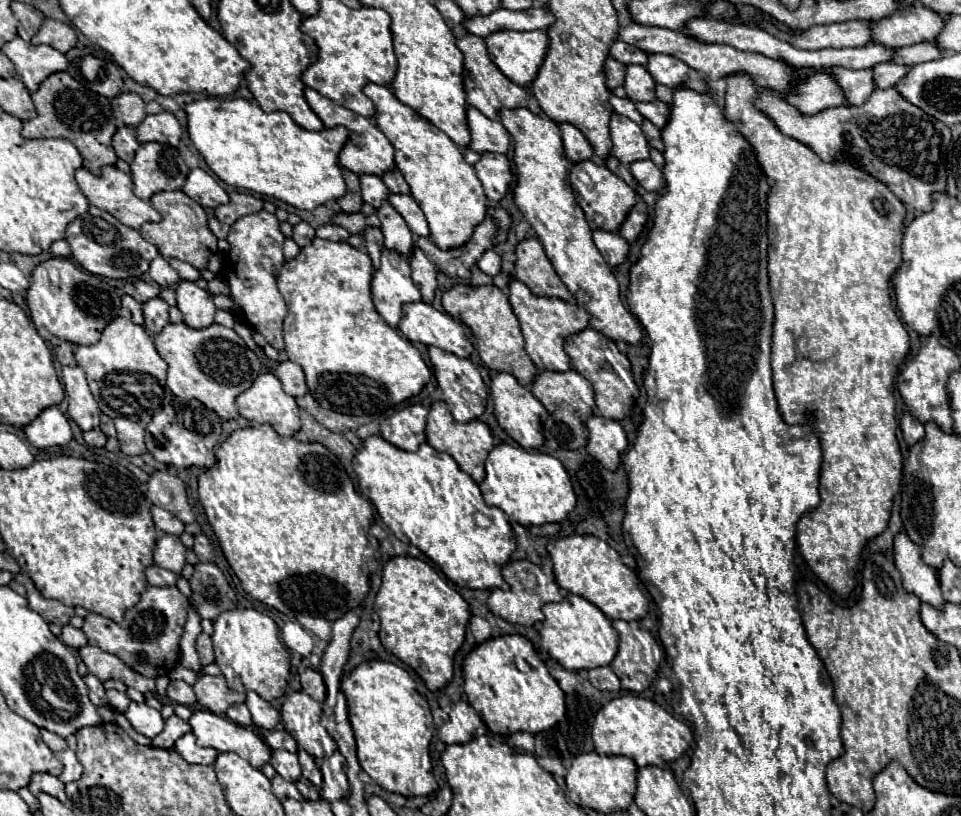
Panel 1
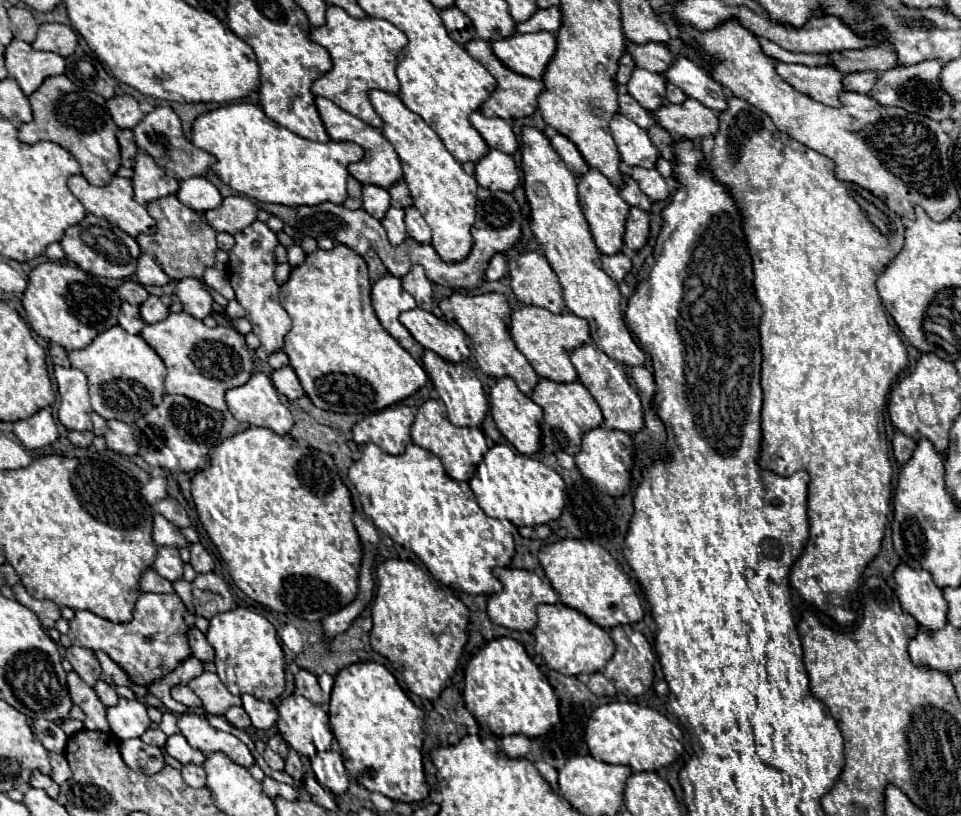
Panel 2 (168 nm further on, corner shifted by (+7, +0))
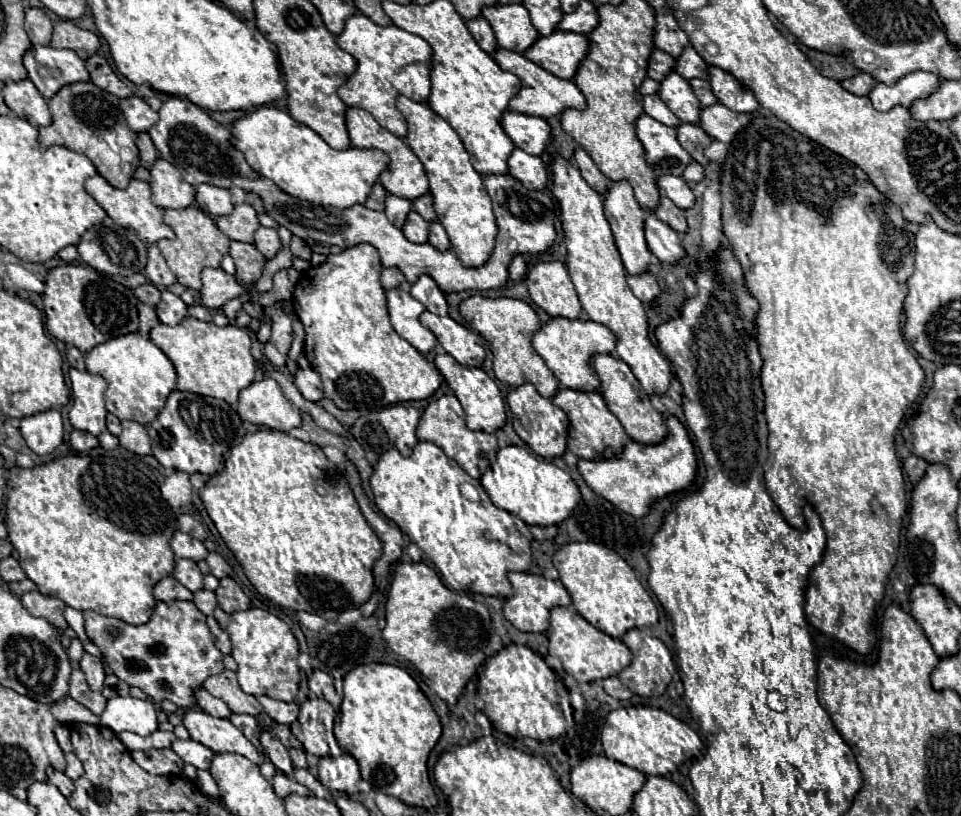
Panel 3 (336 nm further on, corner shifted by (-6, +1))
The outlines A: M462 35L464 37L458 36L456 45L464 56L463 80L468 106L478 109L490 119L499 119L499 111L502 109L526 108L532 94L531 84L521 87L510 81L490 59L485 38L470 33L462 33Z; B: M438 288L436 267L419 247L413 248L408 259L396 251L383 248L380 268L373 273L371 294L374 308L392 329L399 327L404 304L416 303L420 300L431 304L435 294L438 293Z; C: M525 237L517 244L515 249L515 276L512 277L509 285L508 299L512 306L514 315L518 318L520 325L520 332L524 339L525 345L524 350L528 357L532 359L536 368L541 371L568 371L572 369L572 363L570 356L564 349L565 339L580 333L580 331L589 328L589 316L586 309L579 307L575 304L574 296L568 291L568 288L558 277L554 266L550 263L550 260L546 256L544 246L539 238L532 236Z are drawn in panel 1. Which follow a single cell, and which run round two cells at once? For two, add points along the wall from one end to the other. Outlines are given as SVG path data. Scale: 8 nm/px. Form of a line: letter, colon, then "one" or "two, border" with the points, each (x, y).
A: one
B: two, border (408, 259), (410, 278), (419, 290), (421, 299)
C: two, border (513, 277), (520, 280), (538, 296), (561, 298), (574, 303)

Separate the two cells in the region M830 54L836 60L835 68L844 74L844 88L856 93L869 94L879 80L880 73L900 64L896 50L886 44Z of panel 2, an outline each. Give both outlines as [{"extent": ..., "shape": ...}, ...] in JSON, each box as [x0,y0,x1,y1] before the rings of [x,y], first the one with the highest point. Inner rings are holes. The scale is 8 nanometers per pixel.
[{"extent":[830,44,900,74],"shape":[[[886,44],[871,45],[865,49],[845,50],[830,53],[834,57],[836,69],[843,74],[854,71],[876,71],[877,74],[884,73],[900,64],[900,58],[896,50]]]},{"extent":[843,70,879,94],"shape":[[[871,70],[854,71],[843,76],[844,88],[847,91],[854,91],[856,93],[869,94],[878,80],[879,74]]]}]

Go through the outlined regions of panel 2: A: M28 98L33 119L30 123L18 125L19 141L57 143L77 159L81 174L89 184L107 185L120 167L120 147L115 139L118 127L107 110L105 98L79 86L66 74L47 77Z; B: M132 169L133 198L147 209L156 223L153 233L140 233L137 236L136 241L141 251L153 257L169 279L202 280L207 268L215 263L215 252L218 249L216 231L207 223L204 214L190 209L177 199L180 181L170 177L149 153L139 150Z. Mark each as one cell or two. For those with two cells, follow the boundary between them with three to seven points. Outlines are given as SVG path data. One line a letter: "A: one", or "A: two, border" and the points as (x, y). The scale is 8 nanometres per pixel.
A: one
B: two, border (175, 194), (166, 194), (143, 205)

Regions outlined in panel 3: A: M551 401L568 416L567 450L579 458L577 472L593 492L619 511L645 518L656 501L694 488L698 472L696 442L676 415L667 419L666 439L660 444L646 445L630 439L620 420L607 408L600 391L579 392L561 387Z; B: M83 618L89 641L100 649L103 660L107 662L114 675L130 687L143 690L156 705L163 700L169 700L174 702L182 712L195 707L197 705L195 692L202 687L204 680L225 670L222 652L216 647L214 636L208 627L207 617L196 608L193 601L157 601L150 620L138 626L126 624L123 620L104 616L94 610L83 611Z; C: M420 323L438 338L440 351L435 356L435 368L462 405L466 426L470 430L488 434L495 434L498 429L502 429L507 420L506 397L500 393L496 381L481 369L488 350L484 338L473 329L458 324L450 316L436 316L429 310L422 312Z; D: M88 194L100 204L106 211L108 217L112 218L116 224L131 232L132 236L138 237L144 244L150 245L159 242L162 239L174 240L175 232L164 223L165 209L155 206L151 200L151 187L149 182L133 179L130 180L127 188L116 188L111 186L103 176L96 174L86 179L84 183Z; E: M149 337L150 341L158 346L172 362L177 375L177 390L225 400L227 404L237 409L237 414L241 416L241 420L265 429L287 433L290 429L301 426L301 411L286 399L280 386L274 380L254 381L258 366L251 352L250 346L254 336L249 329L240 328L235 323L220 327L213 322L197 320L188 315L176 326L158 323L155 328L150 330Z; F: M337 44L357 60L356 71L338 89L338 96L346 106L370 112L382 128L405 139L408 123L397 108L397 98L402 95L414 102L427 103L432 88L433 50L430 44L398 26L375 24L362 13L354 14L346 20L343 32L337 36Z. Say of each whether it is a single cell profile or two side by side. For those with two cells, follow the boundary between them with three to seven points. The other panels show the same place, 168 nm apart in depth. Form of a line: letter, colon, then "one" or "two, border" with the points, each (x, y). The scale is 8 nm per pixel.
A: two, border (631, 441), (613, 457), (598, 460), (586, 460), (582, 457), (579, 459)
B: one
C: two, border (440, 350), (445, 350), (463, 365), (480, 368)
D: one
E: two, border (253, 381), (238, 393), (236, 407)
F: one

